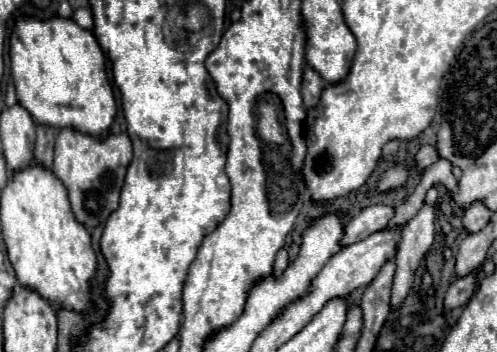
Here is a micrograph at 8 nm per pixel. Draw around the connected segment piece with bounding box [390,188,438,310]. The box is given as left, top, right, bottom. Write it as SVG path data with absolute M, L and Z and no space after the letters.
M430 188L426 194L426 204L418 212L418 216L404 226L402 244L396 254L396 272L394 272L392 296L390 296L392 310L400 308L402 302L406 300L406 296L412 288L412 282L414 282L414 274L416 274L424 254L432 246L436 200L438 200L438 192L436 192L436 188Z

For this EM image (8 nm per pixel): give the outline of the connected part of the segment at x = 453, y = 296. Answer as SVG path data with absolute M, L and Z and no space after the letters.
M476 268L472 274L468 274L466 278L458 278L446 292L446 298L444 298L444 304L446 308L456 308L456 306L464 306L470 296L474 294L476 290L476 276L478 276L480 268Z

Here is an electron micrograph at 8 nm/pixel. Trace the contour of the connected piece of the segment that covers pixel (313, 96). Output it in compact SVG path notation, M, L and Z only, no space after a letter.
M306 66L304 80L302 80L302 96L304 96L306 108L314 108L320 102L320 94L322 94L324 86L326 86L326 82L320 78L320 74L316 70L312 70L310 66Z

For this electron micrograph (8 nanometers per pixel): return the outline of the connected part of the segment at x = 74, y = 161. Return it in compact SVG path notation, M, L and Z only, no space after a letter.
M64 128L56 136L52 172L66 186L72 212L86 230L102 226L108 220L108 216L118 208L120 190L124 186L130 160L132 142L126 134L110 134L106 140L96 140L86 134L78 134L70 128Z

